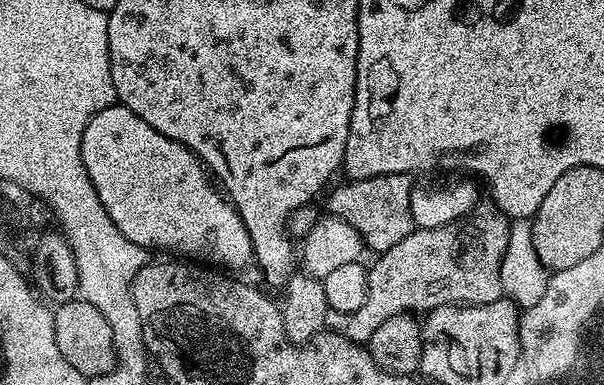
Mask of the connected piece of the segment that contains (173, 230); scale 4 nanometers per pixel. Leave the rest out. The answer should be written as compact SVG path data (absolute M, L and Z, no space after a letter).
M114 104L103 108L103 112L95 112L87 128L83 128L81 155L83 168L87 168L91 184L95 184L95 192L99 192L107 216L115 220L115 228L119 228L127 240L144 246L149 252L170 250L173 253L170 255L217 268L224 268L229 262L238 262L245 268L254 261L251 236L244 220L228 197L211 181L210 171L201 159L183 144L155 132L155 128L151 128L147 120L139 120L131 108Z

